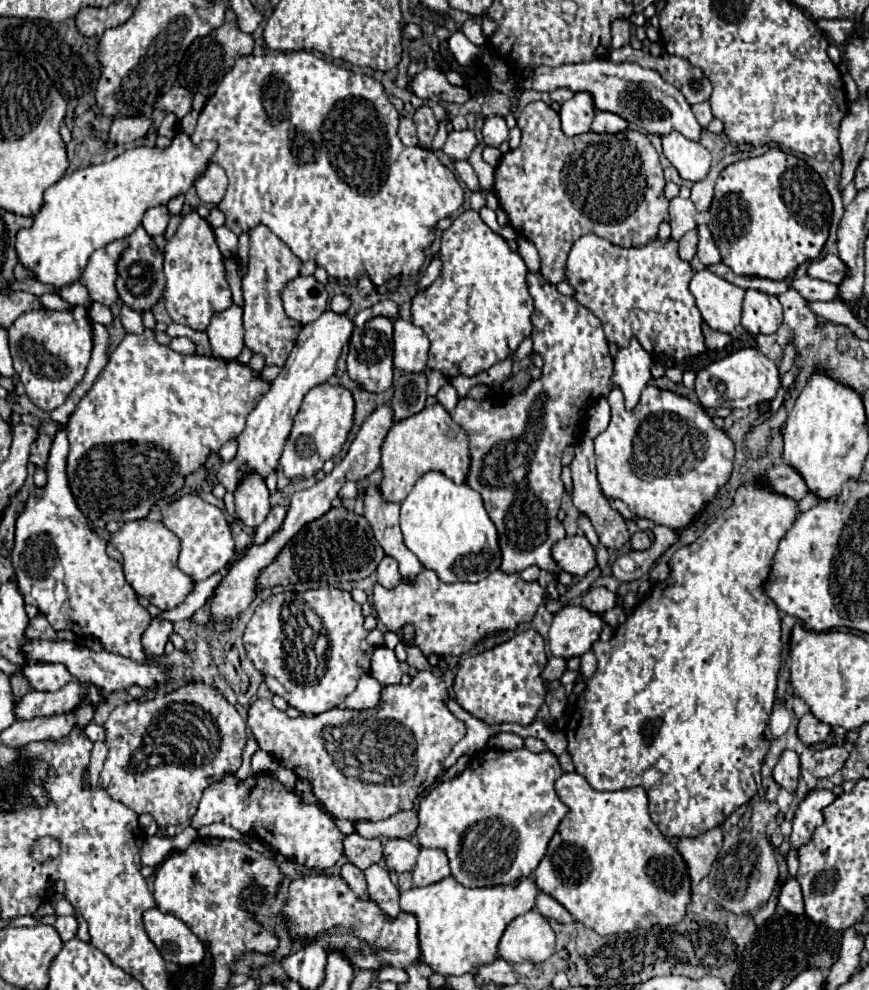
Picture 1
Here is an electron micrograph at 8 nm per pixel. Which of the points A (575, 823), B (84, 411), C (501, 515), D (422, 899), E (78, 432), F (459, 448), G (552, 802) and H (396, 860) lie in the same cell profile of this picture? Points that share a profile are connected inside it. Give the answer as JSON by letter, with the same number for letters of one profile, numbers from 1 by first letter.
{"A":1,"B":2,"C":3,"D":4,"E":2,"F":5,"G":6,"H":7}

